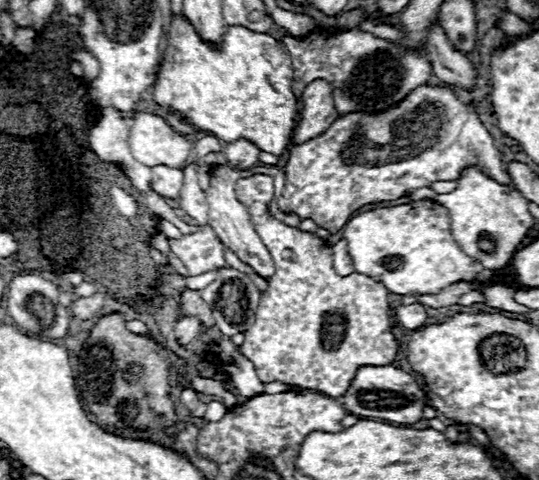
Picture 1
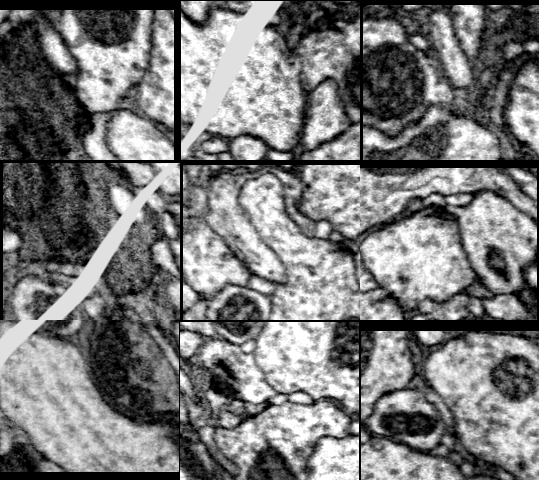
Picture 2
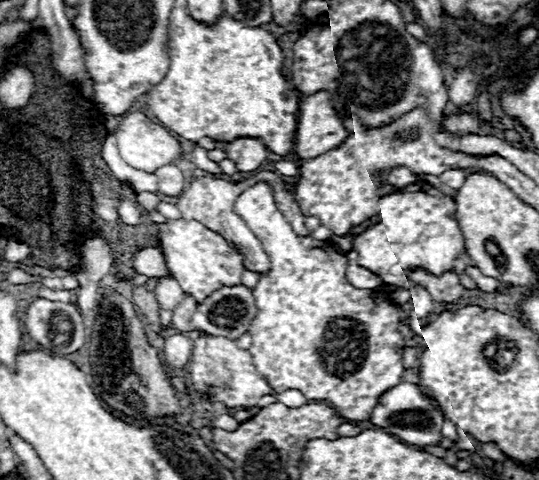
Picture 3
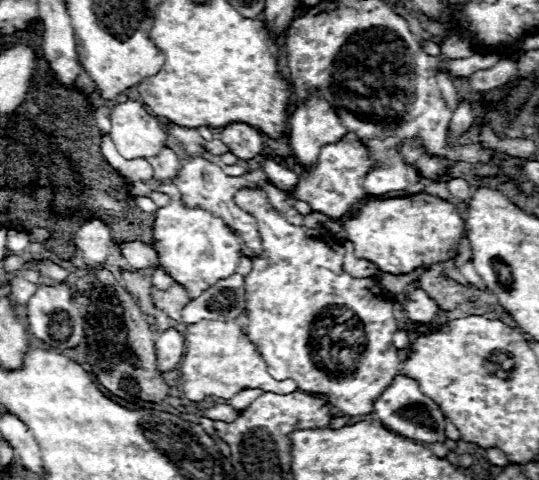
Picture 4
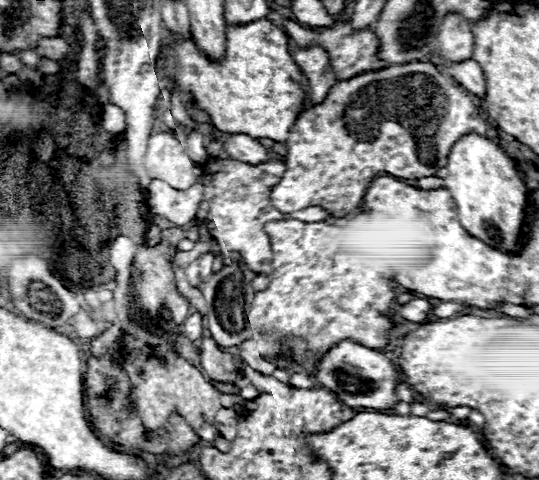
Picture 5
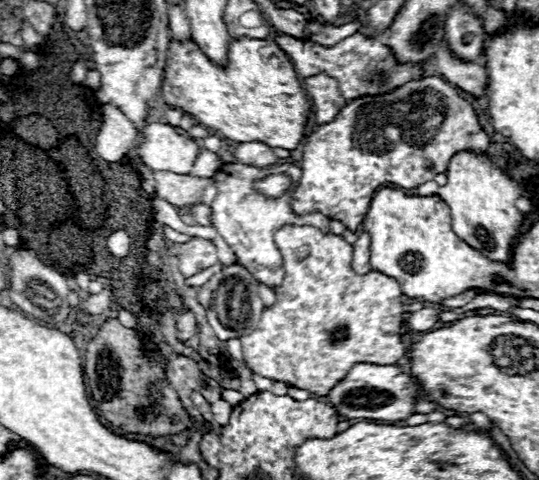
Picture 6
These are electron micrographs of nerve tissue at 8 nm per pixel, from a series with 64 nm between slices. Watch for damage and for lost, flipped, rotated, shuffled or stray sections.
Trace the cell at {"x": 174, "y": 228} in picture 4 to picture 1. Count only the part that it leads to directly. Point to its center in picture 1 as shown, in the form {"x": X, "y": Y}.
{"x": 202, "y": 252}

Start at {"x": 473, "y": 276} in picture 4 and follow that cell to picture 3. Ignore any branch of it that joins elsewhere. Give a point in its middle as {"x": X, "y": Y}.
{"x": 487, "y": 284}

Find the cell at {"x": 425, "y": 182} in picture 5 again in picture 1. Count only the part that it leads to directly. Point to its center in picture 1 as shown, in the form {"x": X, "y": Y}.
{"x": 424, "y": 193}

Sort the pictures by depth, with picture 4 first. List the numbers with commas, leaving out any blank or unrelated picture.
4, 3, 2, 1, 6, 5

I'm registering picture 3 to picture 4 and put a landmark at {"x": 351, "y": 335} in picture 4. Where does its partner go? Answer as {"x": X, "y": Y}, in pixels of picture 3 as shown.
{"x": 355, "y": 345}

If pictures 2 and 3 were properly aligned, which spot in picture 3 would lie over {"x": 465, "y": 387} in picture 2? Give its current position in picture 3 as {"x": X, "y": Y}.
{"x": 451, "y": 360}

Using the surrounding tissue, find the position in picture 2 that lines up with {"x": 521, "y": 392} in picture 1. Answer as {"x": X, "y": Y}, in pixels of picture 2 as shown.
{"x": 534, "y": 417}

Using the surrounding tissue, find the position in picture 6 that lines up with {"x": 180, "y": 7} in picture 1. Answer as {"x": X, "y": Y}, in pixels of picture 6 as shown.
{"x": 181, "y": 12}

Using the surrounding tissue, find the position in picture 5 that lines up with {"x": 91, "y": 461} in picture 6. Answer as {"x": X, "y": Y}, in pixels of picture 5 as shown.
{"x": 90, "y": 466}

